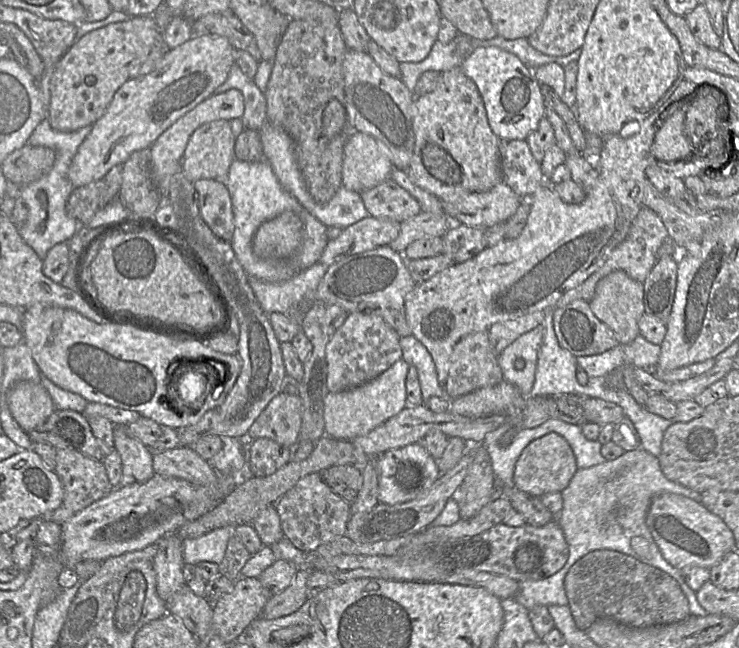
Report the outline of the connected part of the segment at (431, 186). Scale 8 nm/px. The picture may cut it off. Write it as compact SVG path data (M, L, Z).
M454 67L441 72L435 89L423 96L415 97L413 103L413 131L415 145L406 170L410 180L437 197L440 201L456 200L461 195L486 192L502 182L499 145L500 139L490 128L483 99L476 84L462 70Z

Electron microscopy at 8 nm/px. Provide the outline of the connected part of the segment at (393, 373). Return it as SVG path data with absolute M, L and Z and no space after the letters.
M401 358L379 376L362 385L340 392L329 392L324 399L325 435L352 441L397 415L407 406L405 382L409 366Z

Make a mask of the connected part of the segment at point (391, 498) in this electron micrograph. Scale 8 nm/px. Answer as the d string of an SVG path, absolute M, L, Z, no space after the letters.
M419 442L391 449L376 460L378 473L378 501L394 505L423 496L440 477L437 460Z

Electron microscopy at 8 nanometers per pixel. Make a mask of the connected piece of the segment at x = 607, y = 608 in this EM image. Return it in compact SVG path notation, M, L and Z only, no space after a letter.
M595 550L576 561L564 579L568 607L576 626L587 631L600 618L634 628L680 622L690 615L678 582L664 571L613 550Z

